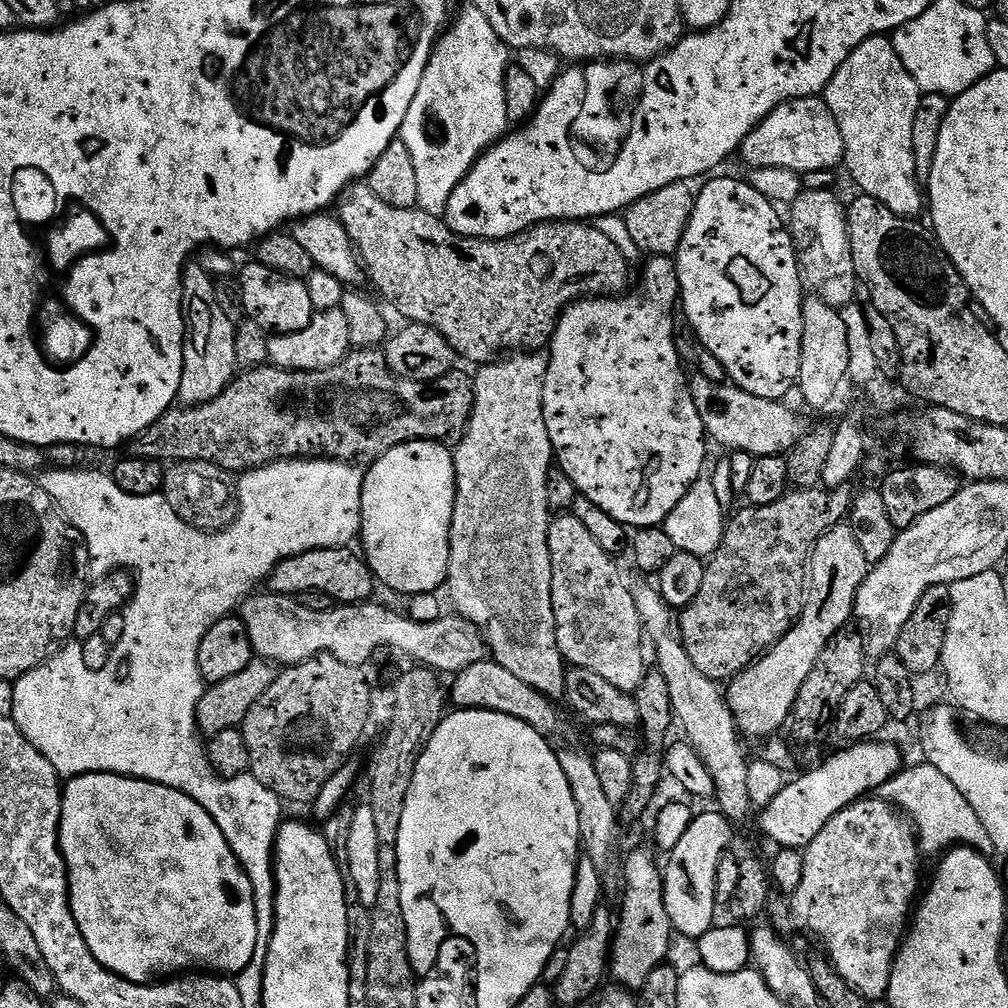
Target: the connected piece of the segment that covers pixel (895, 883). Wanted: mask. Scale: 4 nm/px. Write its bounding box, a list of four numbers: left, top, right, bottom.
[790,798,921,1002]

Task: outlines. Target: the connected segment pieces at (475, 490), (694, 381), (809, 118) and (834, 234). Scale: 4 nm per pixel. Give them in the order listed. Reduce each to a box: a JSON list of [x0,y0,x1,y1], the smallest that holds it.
[[446,350,566,698],[688,374,806,457],[738,96,844,174],[786,187,858,310]]

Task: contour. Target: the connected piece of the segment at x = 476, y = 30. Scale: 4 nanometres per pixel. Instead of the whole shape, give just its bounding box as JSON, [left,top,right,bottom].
[399,2,510,217]

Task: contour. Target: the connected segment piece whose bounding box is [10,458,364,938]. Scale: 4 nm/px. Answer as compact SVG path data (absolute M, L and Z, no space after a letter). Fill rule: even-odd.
M323 458L278 460L264 468L254 468L251 472L245 472L239 477L236 521L230 527L225 528L223 532L202 532L194 526L187 525L182 518L178 518L178 514L171 509L170 503L167 502L167 498L162 494L154 496L126 494L112 481L111 475L104 473L103 476L100 472L88 471L92 470L49 467L39 473L38 482L42 486L42 490L46 490L46 494L50 494L50 498L56 503L56 507L60 509L69 525L75 531L77 528L84 535L84 540L88 543L88 556L92 559L93 577L104 577L108 573L116 571L116 569L125 569L134 577L135 592L130 603L122 612L126 622L126 630L119 642L114 645L110 662L106 662L106 670L98 670L97 672L90 670L90 666L86 666L86 662L82 662L80 644L68 642L55 654L49 655L48 659L39 668L30 670L24 676L21 676L14 684L14 710L10 718L18 726L18 730L22 735L52 763L54 770L62 778L84 776L87 772L115 772L126 776L134 776L138 780L149 780L194 798L194 802L198 802L198 806L205 808L210 814L210 818L214 818L214 822L218 822L222 834L226 834L226 842L230 842L230 850L234 850L234 854L238 858L246 878L250 878L250 886L254 890L254 914L263 928L263 935L271 938L276 925L274 849L276 847L276 835L279 834L282 823L282 817L280 817L282 801L279 796L275 796L270 790L266 790L266 786L262 786L262 782L258 782L250 774L227 781L210 766L205 741L196 727L198 702L204 697L206 691L204 679L198 670L198 646L202 646L202 638L206 638L206 630L210 630L210 626L214 626L214 622L233 615L240 605L259 589L256 587L259 584L261 587L267 581L269 574L286 558L297 556L310 550L318 550L319 548L343 548L351 545L353 543L352 539L355 541L359 537L364 472L359 467L344 464L340 460L326 460Z

